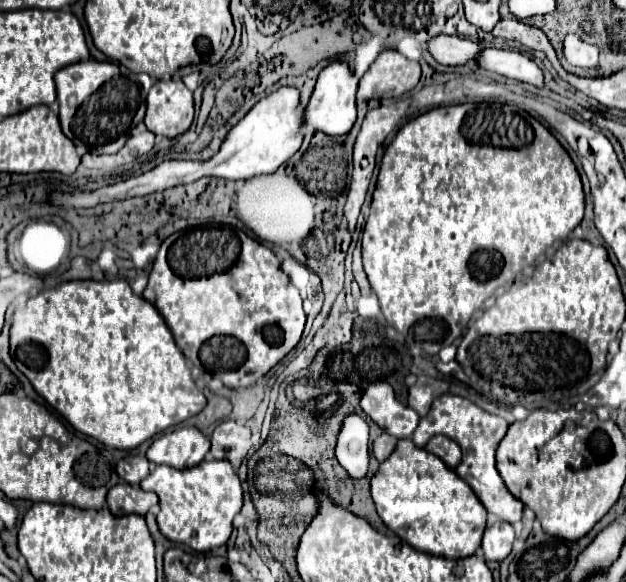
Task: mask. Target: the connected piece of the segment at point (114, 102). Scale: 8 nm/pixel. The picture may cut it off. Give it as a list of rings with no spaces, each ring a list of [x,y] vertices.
[[[87,59],[83,63],[67,65],[55,73],[55,83],[63,133],[69,139],[83,141],[87,149],[107,145],[125,135],[131,129],[135,115],[143,103],[139,81],[113,61]]]

